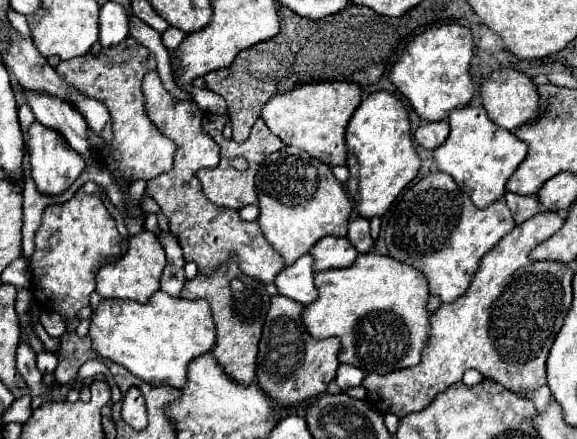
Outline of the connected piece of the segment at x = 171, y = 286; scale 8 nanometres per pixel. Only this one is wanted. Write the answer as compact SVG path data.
M169 231L157 233L157 239L163 245L165 255L167 255L167 267L163 269L163 275L161 275L161 289L165 293L169 293L171 297L179 297L181 289L187 281L185 269L183 269L185 259L183 259L183 253L181 253L181 245Z

